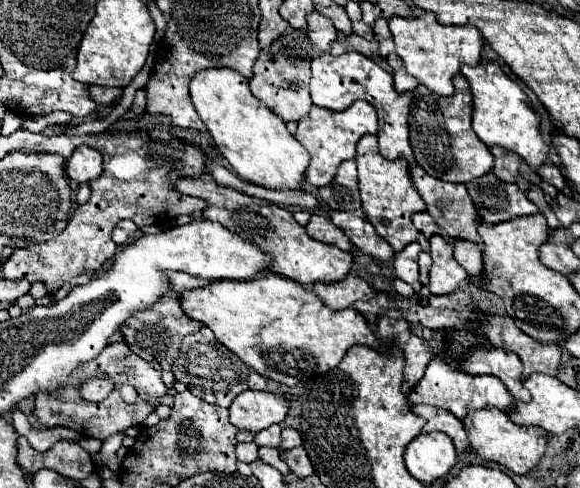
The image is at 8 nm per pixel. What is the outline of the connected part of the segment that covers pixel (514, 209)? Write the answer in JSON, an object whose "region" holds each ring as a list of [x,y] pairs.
{"region":[[[488,173],[486,177],[480,177],[466,187],[484,223],[500,223],[538,213],[538,207],[528,201],[518,185],[504,183],[494,173]]]}

